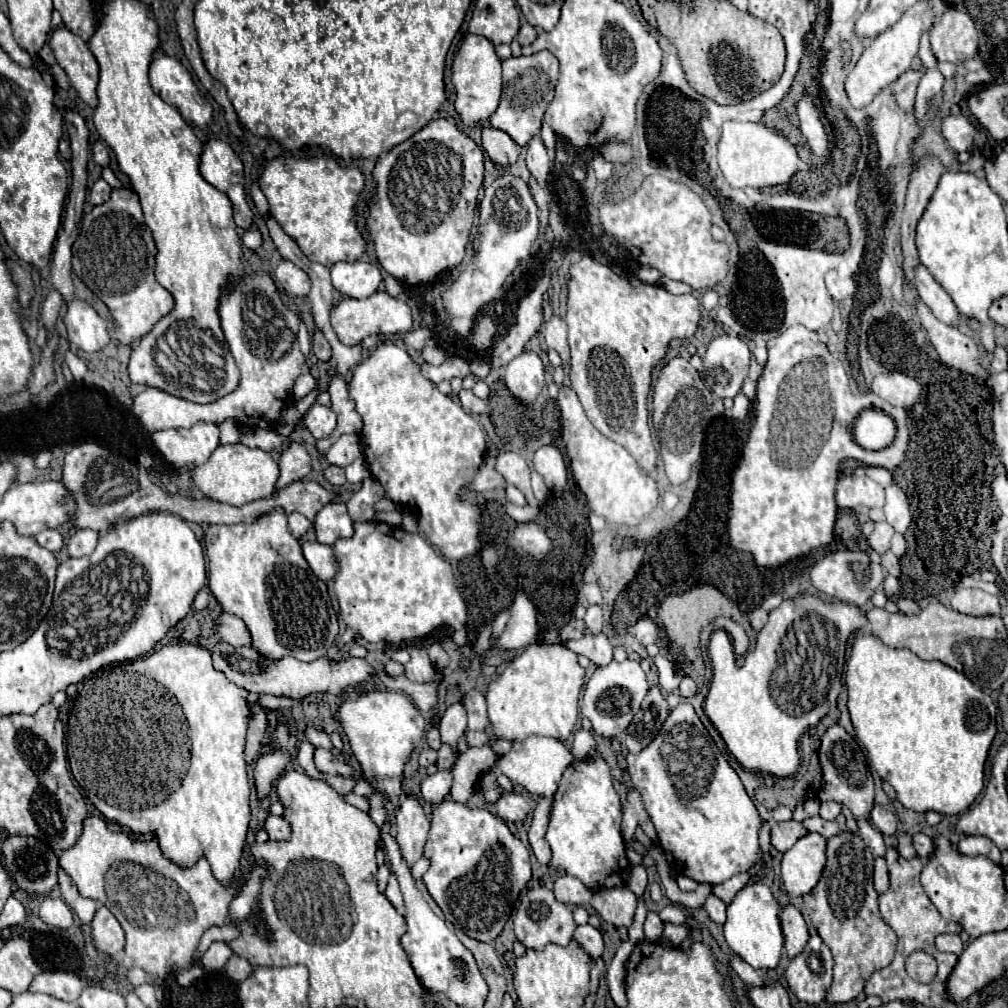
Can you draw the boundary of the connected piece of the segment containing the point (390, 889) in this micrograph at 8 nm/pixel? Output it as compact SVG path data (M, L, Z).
M391 873L391 877L389 877L389 885L387 885L387 889L385 889L385 895L387 895L387 899L395 905L395 909L397 909L399 913L405 913L403 893L399 891L399 883L397 883L397 879L395 879L393 873Z

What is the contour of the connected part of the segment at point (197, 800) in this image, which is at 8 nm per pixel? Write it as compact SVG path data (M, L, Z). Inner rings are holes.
M175 643L175 645L165 645L153 655L145 659L135 659L129 663L119 663L119 665L109 665L99 669L95 675L85 679L83 689L79 691L73 711L69 715L69 731L67 731L67 759L71 765L71 773L75 781L81 785L83 791L87 791L89 801L109 819L115 821L123 827L129 827L133 833L153 833L155 839L159 841L159 847L167 859L171 859L179 867L191 867L195 865L201 857L205 857L213 869L215 879L219 883L229 885L233 875L239 869L241 857L243 857L243 847L245 847L245 837L247 837L247 827L249 827L249 779L247 779L247 761L243 755L245 749L245 731L247 731L247 719L249 719L249 707L247 707L247 691L231 683L223 673L213 669L211 663L211 653L203 647L195 647L191 643Z

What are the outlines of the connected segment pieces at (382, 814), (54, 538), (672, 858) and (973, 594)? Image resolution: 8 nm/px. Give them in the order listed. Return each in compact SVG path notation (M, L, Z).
M373 789L373 793L367 797L369 801L369 817L375 821L375 825L381 829L383 823L387 819L393 819L393 815L387 815L387 799L383 799L383 795L379 795L379 791Z
M57 529L41 531L41 533L35 537L35 541L37 541L41 547L45 547L45 549L49 549L49 551L53 551L53 553L57 553L57 551L63 547L63 537L61 537L61 533L59 533Z
M689 703L677 705L667 721L663 723L659 735L637 755L627 753L627 771L641 793L645 809L655 825L659 845L665 853L667 863L679 875L687 875L697 883L717 885L731 879L735 873L747 871L759 859L759 829L761 817L745 793L743 783L737 773L729 767L715 741L699 721L695 709Z
M955 587L949 605L965 615L999 615L999 599L977 587Z

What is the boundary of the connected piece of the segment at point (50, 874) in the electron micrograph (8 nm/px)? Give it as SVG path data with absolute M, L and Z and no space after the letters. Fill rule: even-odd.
M9 837L3 843L3 859L7 871L13 875L15 885L29 893L49 893L57 885L57 857L51 849L47 849L41 841L33 837Z

